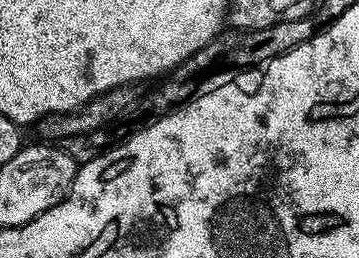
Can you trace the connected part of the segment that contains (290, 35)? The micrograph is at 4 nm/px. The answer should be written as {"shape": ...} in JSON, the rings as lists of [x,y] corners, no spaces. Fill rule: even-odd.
{"shape":[[[313,18],[297,19],[296,21],[284,21],[272,25],[268,29],[256,29],[255,31],[235,31],[226,29],[219,33],[204,49],[192,53],[179,67],[174,68],[161,80],[159,87],[151,89],[147,95],[140,99],[140,108],[146,117],[161,117],[177,111],[179,107],[190,102],[196,92],[203,86],[209,75],[218,75],[221,71],[230,71],[233,67],[258,67],[270,62],[278,55],[288,53],[296,49],[304,41],[308,41],[315,34]],[[198,87],[198,88],[197,88]]]}

